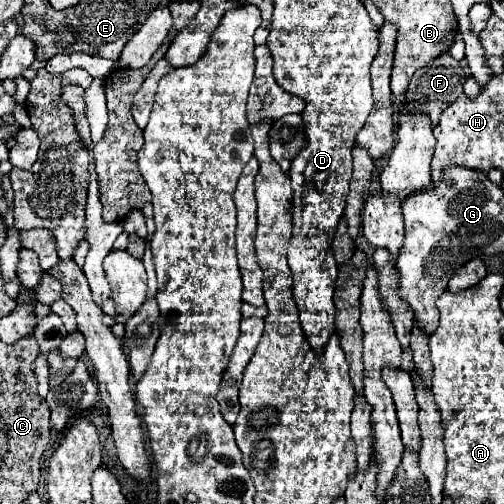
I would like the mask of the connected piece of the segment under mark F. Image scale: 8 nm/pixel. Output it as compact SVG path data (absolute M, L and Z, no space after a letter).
M445 52L425 68L417 70L409 82L405 104L411 106L413 112L425 112L431 122L437 124L445 106L463 94L463 82L465 72L461 64Z

